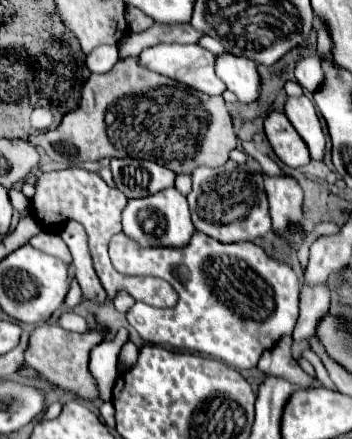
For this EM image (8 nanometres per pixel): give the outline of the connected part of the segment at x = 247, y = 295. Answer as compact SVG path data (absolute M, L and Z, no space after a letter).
M196 231L186 247L134 247L126 235L118 233L110 241L110 259L112 265L124 275L152 275L168 281L178 293L178 303L170 309L158 309L146 303L134 303L128 311L128 323L140 333L140 337L154 345L164 345L172 349L186 349L204 353L236 369L254 369L260 355L274 347L280 337L292 335L298 319L298 275L284 263L268 257L258 245L240 241L240 243L220 243L200 231Z

